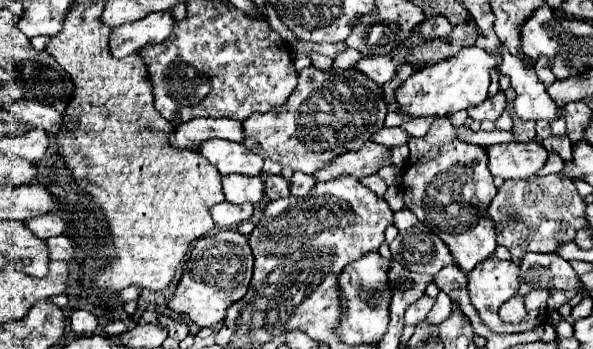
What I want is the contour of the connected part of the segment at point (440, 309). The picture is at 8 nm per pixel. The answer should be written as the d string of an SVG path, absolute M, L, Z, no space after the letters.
M440 292L440 296L436 298L436 302L434 302L434 306L428 312L424 322L426 324L440 324L440 322L444 322L450 316L450 312L452 312L452 302L448 300L448 296L444 292Z

